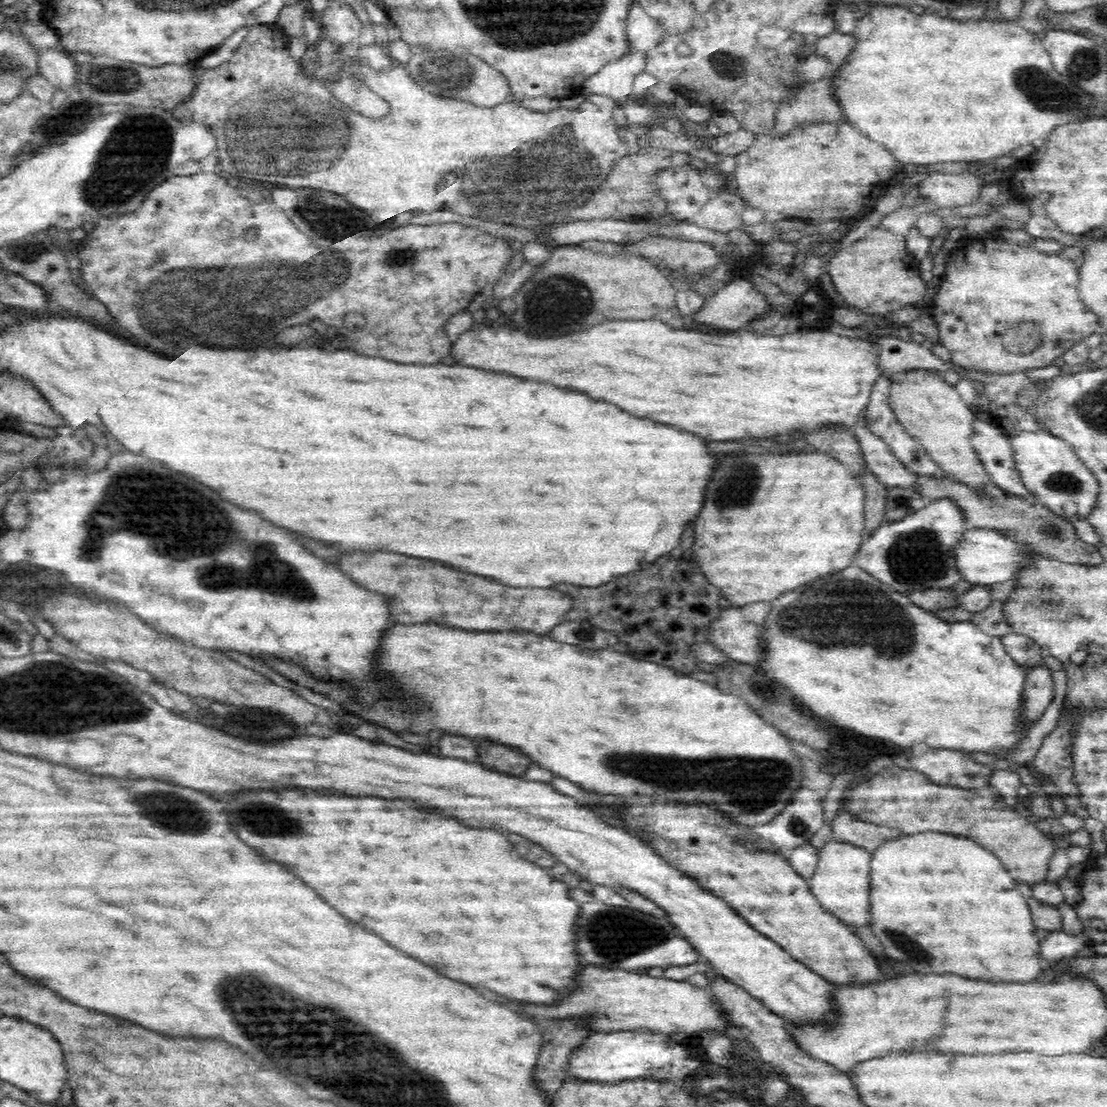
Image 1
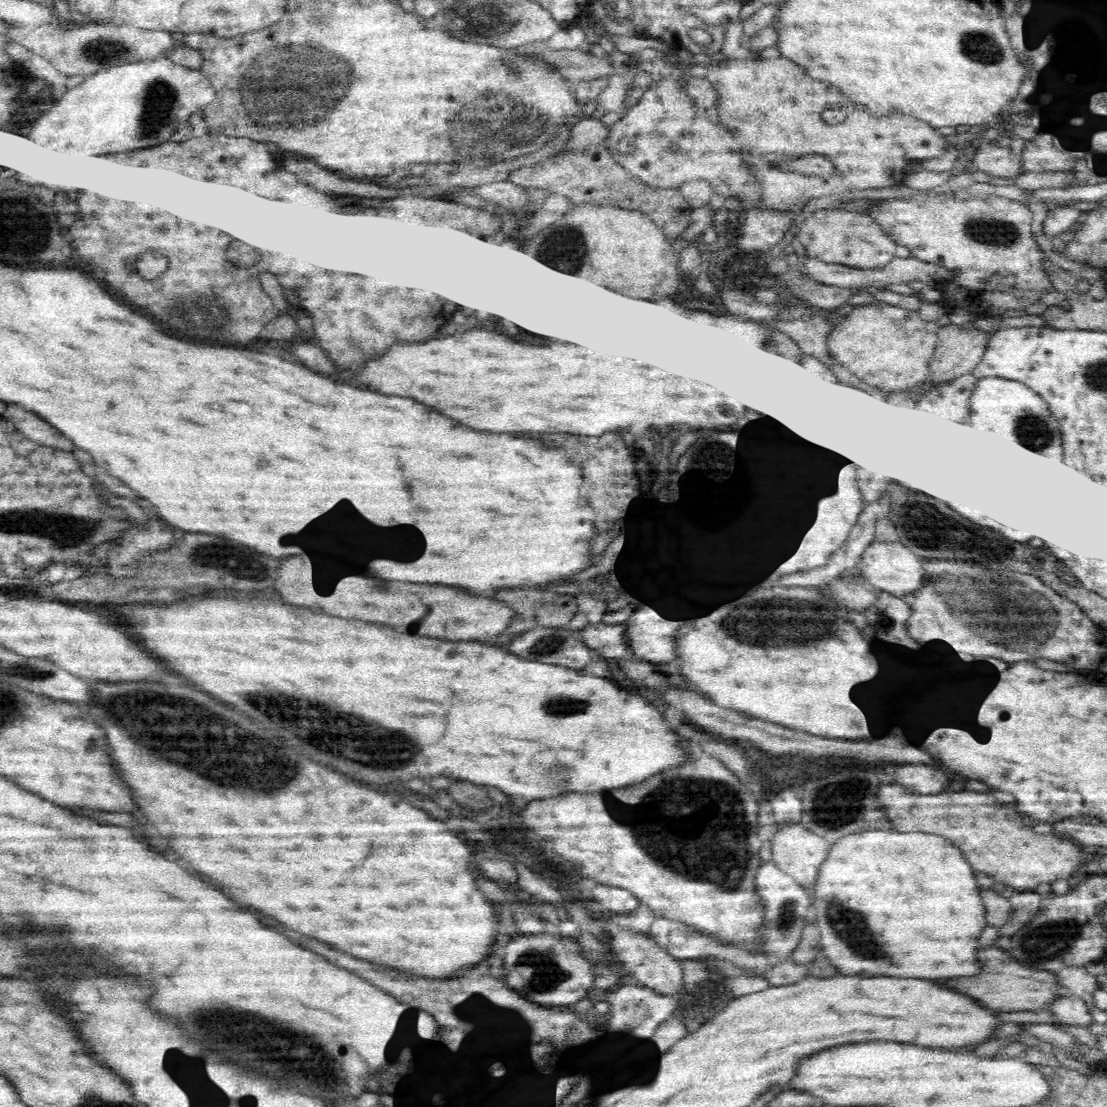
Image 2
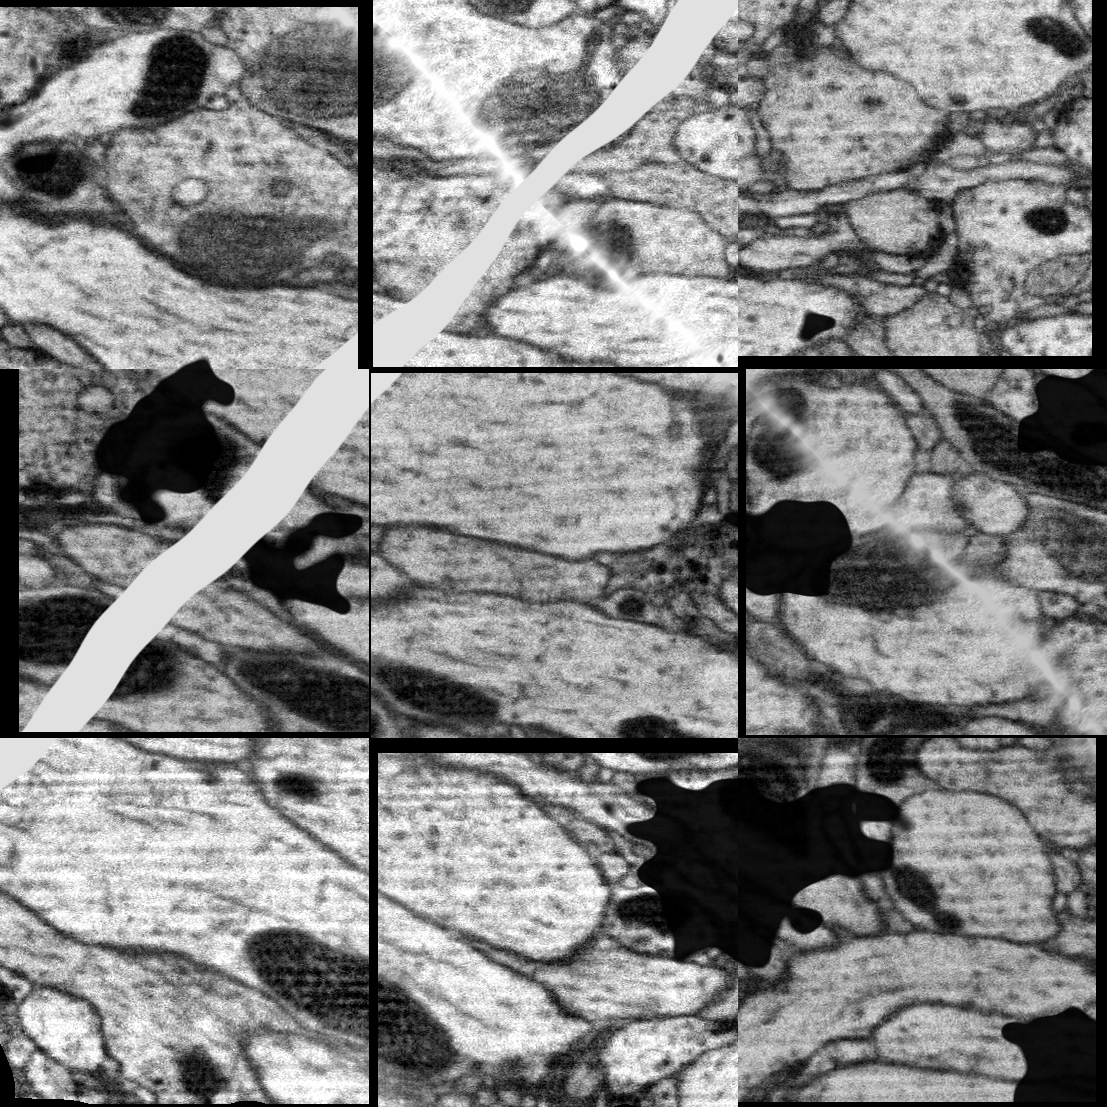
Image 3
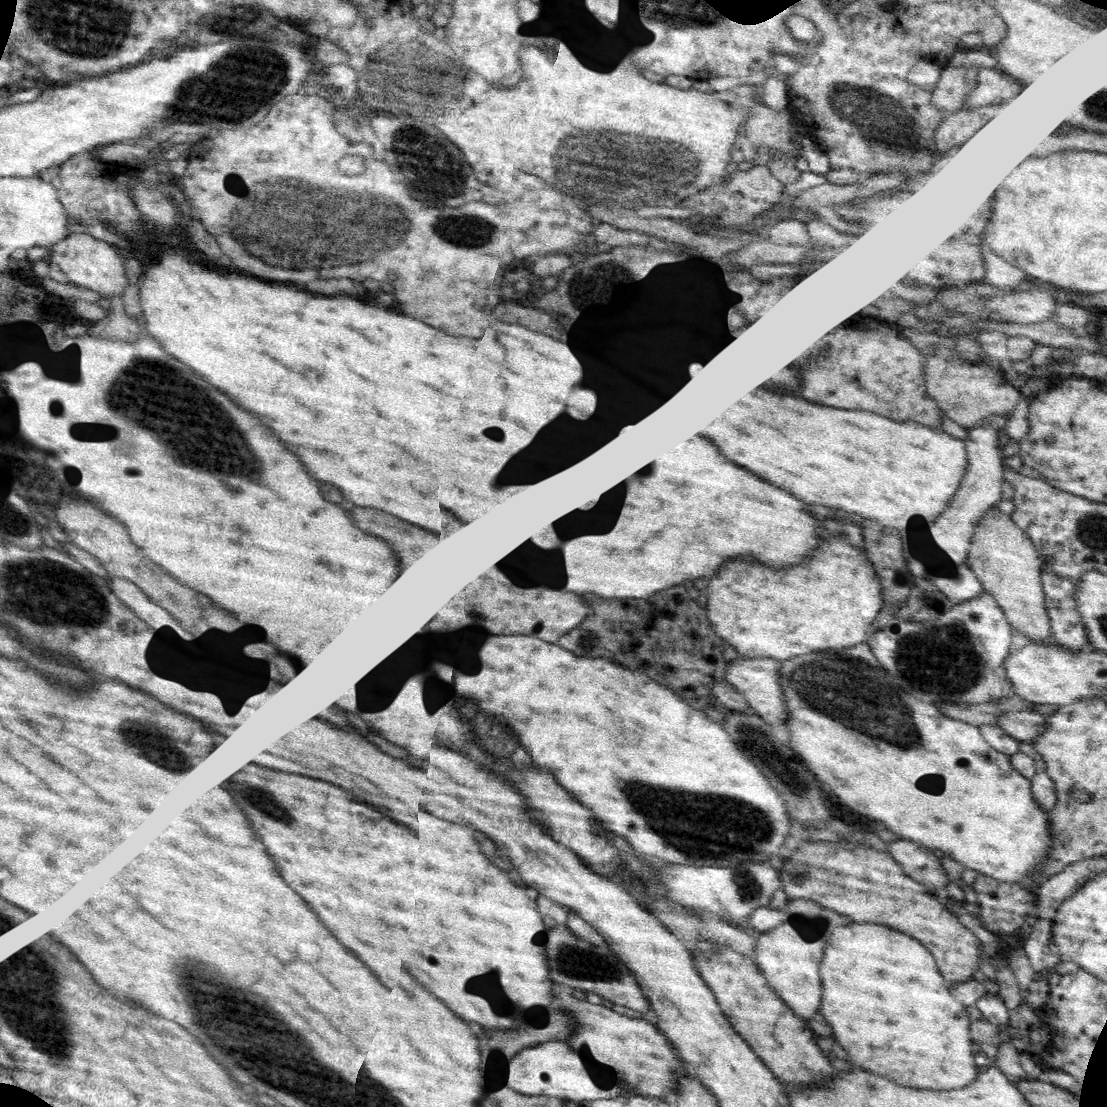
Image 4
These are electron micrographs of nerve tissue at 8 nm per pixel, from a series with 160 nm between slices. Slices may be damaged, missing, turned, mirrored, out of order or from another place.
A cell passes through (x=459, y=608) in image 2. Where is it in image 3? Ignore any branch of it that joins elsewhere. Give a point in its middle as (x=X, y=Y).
(x=426, y=554)

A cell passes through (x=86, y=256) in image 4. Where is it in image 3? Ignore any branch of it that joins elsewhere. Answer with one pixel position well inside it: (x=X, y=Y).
(x=60, y=347)

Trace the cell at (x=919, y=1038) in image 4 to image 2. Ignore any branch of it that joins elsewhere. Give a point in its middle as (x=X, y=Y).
(x=890, y=902)

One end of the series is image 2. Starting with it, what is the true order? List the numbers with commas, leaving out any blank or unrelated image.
2, 3, 1, 4

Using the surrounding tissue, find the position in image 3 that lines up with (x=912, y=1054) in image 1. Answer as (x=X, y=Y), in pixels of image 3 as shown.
(x=950, y=1021)

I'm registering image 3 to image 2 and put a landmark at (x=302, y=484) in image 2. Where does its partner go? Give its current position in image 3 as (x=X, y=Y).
(x=389, y=440)

